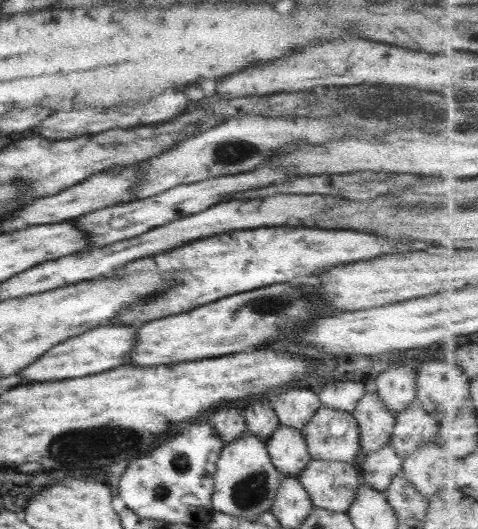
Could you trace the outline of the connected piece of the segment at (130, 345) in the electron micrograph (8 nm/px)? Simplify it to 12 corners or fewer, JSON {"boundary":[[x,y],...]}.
{"boundary":[[100,326],[21,369],[25,383],[85,377],[126,363],[134,326]]}

